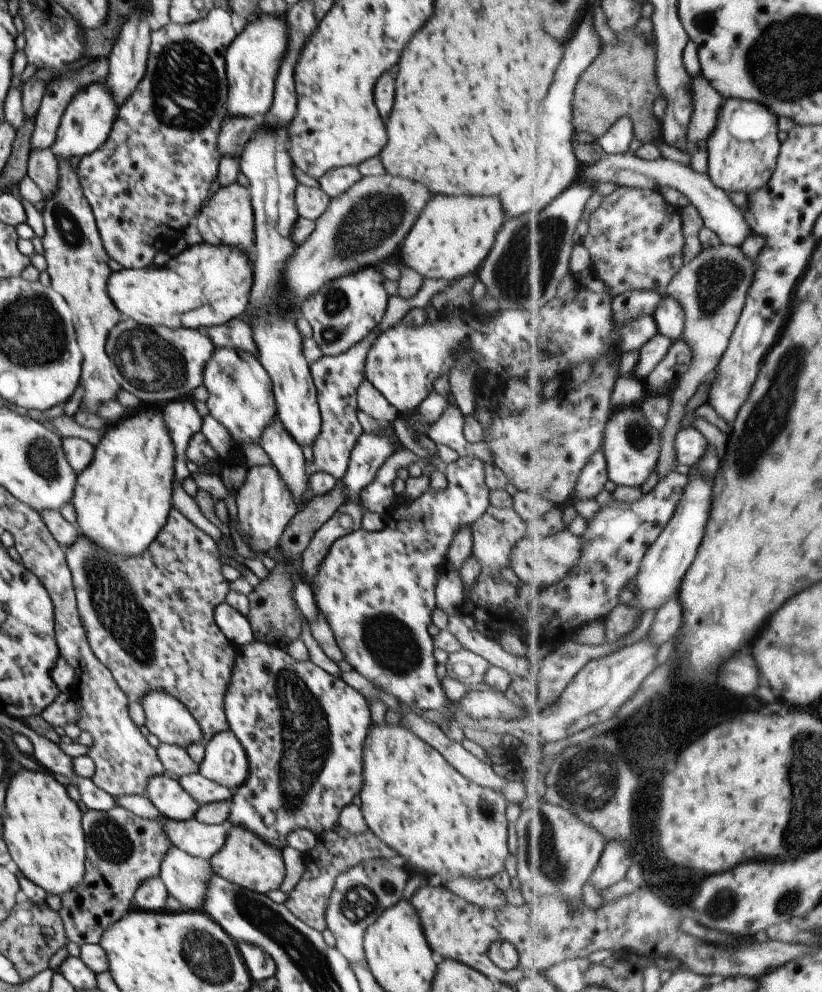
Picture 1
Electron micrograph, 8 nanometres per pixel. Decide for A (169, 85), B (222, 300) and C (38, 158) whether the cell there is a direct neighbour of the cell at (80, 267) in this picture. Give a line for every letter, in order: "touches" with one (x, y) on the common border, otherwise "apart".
A: touches (91, 214)
B: touches (110, 298)
C: touches (56, 180)

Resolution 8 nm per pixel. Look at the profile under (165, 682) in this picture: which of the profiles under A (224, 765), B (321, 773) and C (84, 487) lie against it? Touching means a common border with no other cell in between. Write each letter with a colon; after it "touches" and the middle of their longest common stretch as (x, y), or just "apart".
A: touches (216, 733)
B: touches (225, 688)
C: touches (122, 554)

